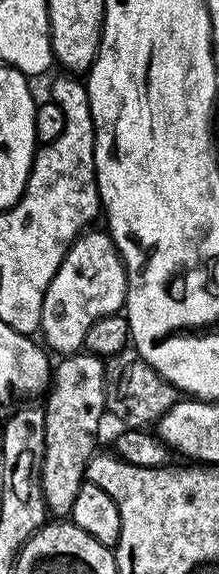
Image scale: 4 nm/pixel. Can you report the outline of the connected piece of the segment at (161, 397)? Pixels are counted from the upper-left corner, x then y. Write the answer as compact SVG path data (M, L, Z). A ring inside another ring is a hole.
M133 348L117 352L105 362L105 396L107 410L115 418L123 421L127 428L151 428L173 408L173 404L180 401L180 391L174 384L165 380L149 363Z

